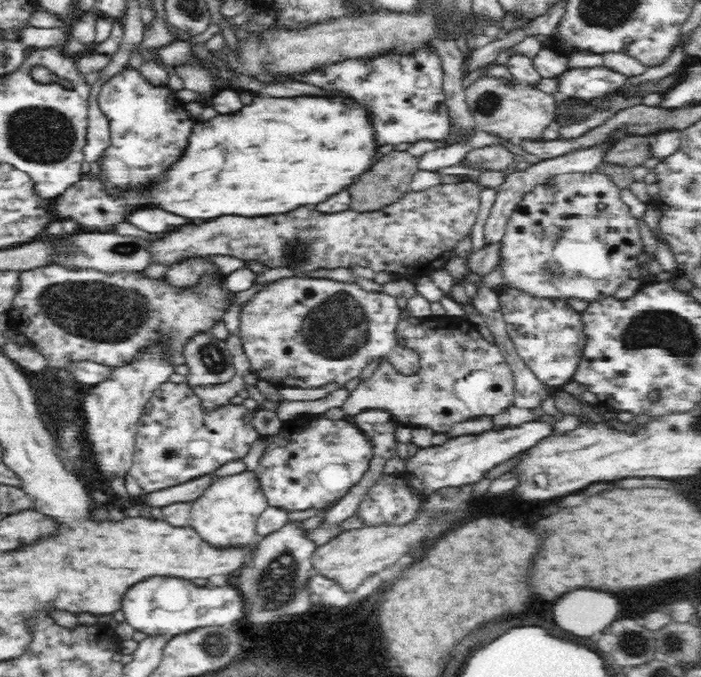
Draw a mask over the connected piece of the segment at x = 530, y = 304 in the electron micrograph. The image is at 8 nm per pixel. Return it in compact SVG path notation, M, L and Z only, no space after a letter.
M514 290L497 291L510 340L517 355L547 385L561 388L575 378L583 361L586 335L581 313L572 310L564 299L544 301Z

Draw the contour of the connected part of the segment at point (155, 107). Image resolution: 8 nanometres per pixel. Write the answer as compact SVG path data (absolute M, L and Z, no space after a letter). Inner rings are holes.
M125 66L102 83L98 103L110 120L112 144L104 150L99 165L112 192L158 178L164 166L170 166L182 154L192 132L194 120L178 100L178 92L152 84L138 68Z

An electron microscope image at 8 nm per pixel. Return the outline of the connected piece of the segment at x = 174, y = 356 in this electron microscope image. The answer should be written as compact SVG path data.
M49 265L43 268L35 270L28 270L21 273L22 283L24 284L20 294L14 298L14 304L10 308L9 315L11 316L12 326L20 333L24 334L31 344L35 345L35 350L43 354L48 359L49 366L56 368L68 369L68 366L72 362L84 362L88 360L95 362L96 364L104 364L104 366L114 366L114 368L120 368L120 366L130 365L130 362L134 362L134 358L137 358L140 354L146 352L146 350L152 349L152 346L156 346L156 349L160 350L168 364L172 366L182 366L185 364L184 348L188 345L192 338L198 336L198 334L208 334L212 332L212 328L220 322L224 322L224 314L230 310L230 306L234 304L236 300L236 294L226 288L225 278L220 270L214 270L210 274L204 274L204 278L200 278L194 286L178 287L171 284L167 278L148 278L144 272L122 270L120 272L114 272L114 274L107 274L100 270L93 270L92 268L68 267L60 265Z

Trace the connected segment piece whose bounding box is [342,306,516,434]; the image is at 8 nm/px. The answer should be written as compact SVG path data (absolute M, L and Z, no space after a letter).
M408 306L404 314L399 317L400 321L396 335L400 339L400 345L414 349L419 356L419 369L416 374L400 374L391 364L382 362L374 370L374 373L362 380L354 392L342 406L345 414L356 416L366 410L385 410L395 416L401 424L412 428L424 428L433 430L435 433L447 433L452 426L460 422L471 421L480 417L493 417L512 408L515 399L514 373L510 363L504 357L498 345L488 342L484 334L480 334L480 326L476 322L468 322L464 317L423 317L416 322L412 310Z

